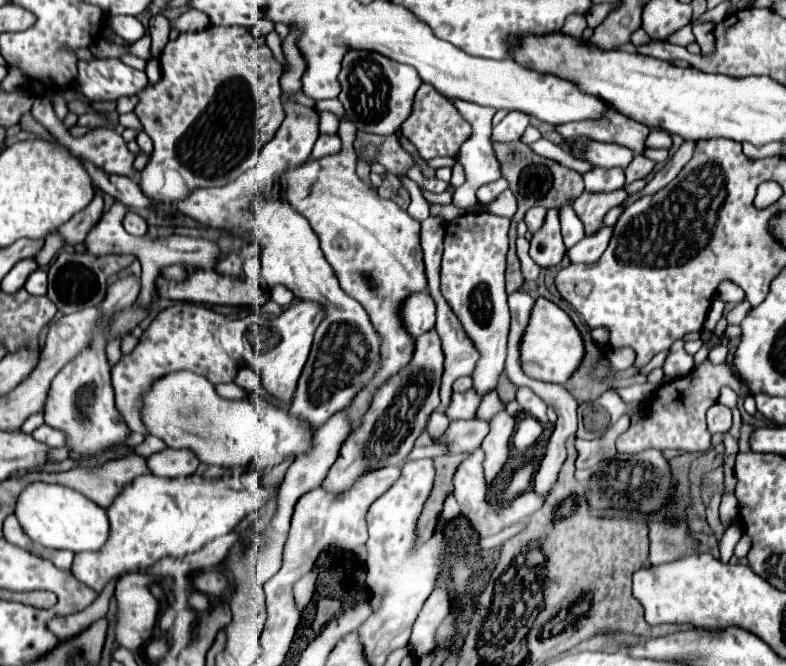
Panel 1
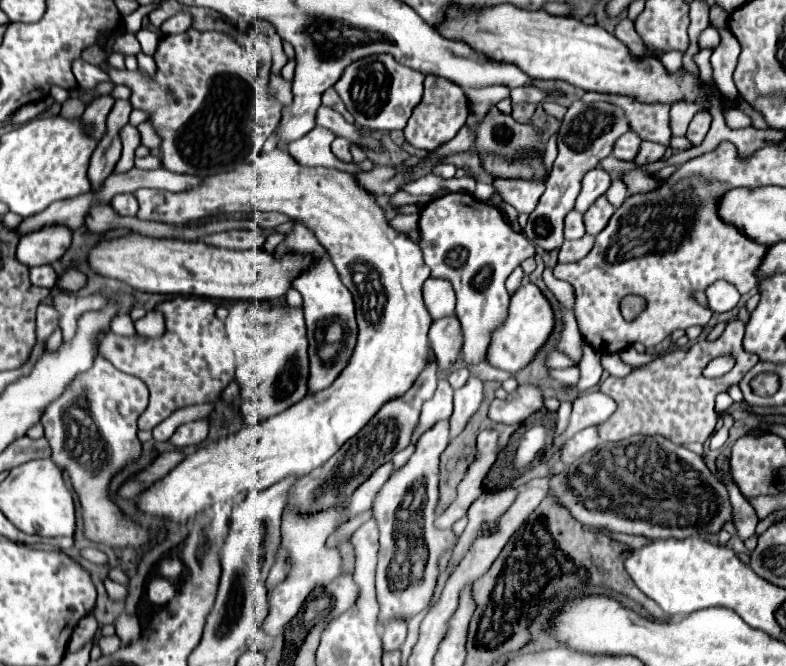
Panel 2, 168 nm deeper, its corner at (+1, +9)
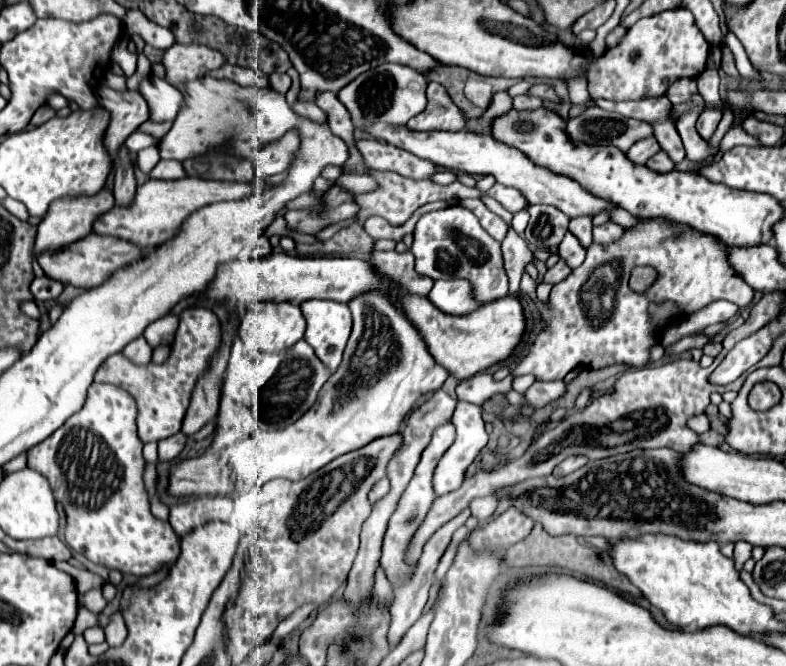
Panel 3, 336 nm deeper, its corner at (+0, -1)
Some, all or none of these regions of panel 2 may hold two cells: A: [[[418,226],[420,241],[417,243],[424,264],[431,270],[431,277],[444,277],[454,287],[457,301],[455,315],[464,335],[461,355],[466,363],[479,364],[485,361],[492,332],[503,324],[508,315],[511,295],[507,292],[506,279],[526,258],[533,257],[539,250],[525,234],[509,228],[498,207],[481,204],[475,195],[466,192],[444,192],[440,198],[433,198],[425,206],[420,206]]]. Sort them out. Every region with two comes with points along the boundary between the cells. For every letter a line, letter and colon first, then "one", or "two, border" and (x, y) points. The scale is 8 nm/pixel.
A: one

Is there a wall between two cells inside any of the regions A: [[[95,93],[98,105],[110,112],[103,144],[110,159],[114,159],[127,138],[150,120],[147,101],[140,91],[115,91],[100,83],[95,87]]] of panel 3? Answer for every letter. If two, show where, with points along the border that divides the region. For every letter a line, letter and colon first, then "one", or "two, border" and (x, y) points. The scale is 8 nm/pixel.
A: one

